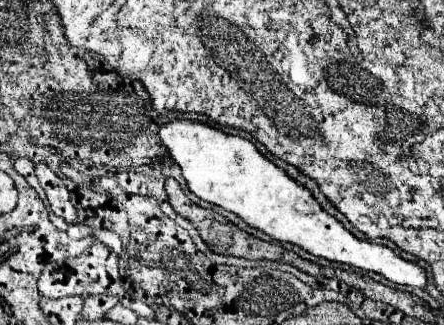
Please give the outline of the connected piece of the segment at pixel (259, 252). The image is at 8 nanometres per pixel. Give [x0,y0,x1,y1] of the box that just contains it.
[165,177,295,261]

